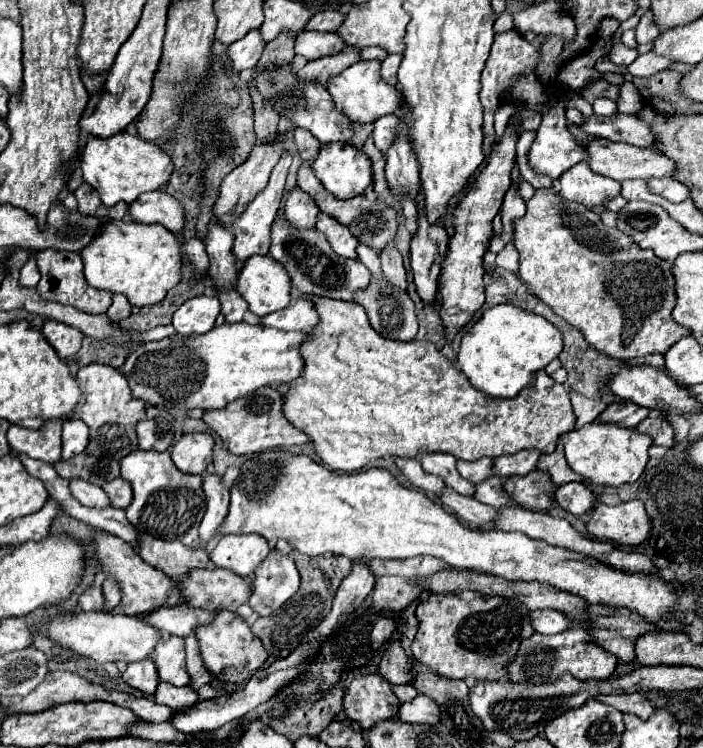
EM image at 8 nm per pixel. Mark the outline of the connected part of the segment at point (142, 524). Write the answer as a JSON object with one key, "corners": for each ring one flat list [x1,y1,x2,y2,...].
{"corners":[[134,450,122,458,122,478,132,484,134,500,126,508,128,520,138,528,140,534,150,534,162,540,178,540,190,548,202,548,198,526,206,510,206,496,202,490,202,476,180,472,170,452,156,450]]}

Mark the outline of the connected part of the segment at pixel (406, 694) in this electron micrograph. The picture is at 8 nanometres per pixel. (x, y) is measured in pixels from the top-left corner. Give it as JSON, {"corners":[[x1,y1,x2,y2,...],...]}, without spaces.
{"corners":[[406,684,406,686,394,686,392,688,394,690,394,694,398,696,398,700,400,702,408,702,408,700,412,700,412,698,416,698,416,688,414,686,410,686,410,684]]}

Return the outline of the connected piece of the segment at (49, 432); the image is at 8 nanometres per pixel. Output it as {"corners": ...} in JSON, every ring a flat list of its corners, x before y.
{"corners":[[46,422,42,430,26,430,10,426,8,442,14,452,24,452,30,458,56,464,62,460,62,422]]}

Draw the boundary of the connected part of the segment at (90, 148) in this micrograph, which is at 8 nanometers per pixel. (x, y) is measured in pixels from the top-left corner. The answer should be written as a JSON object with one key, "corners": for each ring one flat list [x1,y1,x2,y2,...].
{"corners":[[120,132,116,136,110,136,108,140,90,138,82,152,80,168,84,180,100,194,102,204,114,206,120,200,132,204,134,198,138,198,142,192,152,192,164,186,174,170,174,164,172,158,160,146,148,144,128,132]]}

